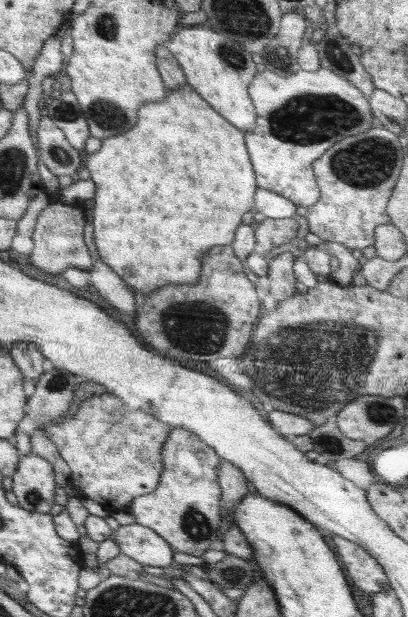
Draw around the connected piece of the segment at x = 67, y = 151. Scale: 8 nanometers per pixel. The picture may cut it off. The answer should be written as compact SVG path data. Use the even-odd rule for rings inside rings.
M42 116L36 129L39 155L53 175L75 176L81 165L79 149L69 145L66 135L50 116Z

